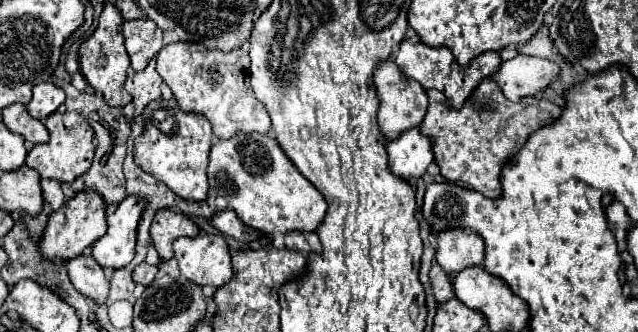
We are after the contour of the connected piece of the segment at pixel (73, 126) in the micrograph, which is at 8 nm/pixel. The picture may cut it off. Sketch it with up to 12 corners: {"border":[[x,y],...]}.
{"border":[[80,113],[46,119],[50,141],[26,165],[72,183],[90,169],[94,131]]}

